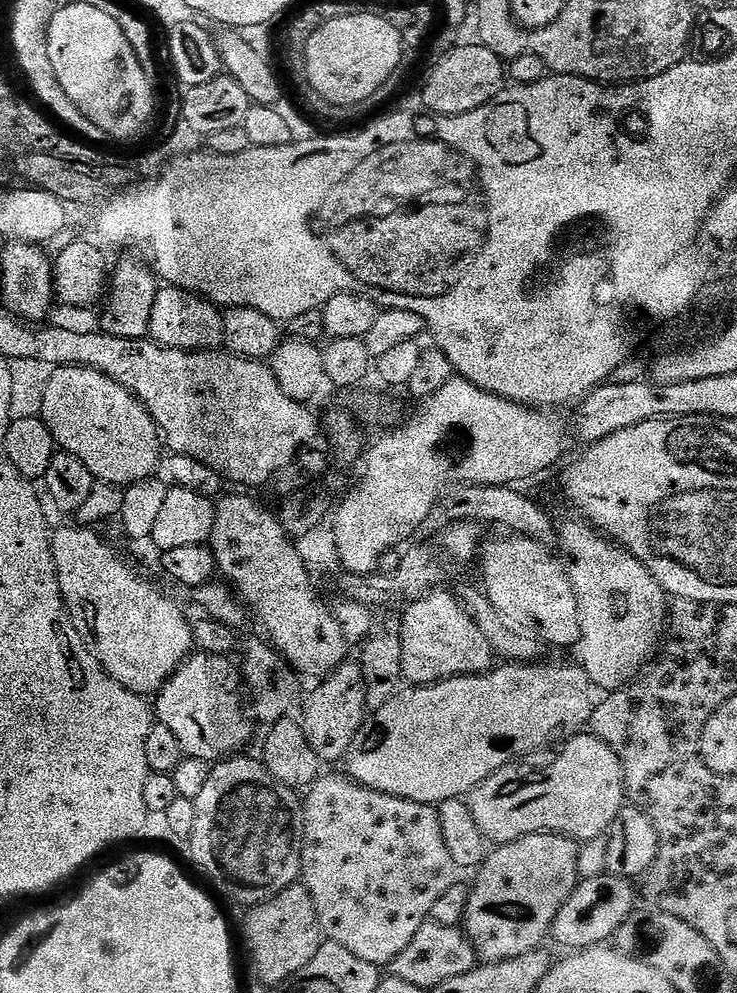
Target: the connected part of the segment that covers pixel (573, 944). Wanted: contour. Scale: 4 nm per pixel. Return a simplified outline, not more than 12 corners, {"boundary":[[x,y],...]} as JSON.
{"boundary":[[631,879],[581,880],[550,933],[564,950],[607,945],[637,911]]}

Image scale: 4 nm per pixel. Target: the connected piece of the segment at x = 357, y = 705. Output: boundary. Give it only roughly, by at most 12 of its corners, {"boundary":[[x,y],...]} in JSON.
{"boundary":[[359,663],[304,700],[306,742],[343,761],[369,711]]}

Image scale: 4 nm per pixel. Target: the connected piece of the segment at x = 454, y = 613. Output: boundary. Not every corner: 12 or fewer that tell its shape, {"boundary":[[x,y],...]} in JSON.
{"boundary":[[451,591],[403,609],[412,686],[493,667],[486,634]]}

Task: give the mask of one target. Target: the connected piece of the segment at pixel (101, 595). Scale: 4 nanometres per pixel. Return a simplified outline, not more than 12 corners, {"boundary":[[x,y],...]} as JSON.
{"boundary":[[99,531],[51,533],[68,616],[145,698],[194,648],[192,624]]}

